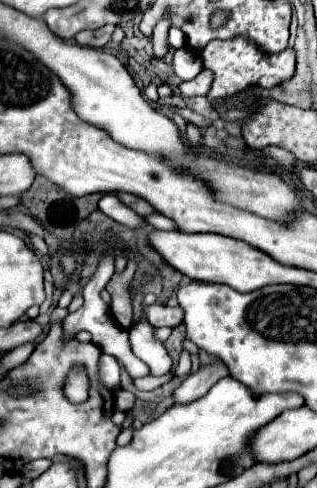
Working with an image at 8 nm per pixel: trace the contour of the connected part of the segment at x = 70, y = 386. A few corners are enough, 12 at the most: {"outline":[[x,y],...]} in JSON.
{"outline":[[82,366],[70,368],[64,396],[82,404],[88,398],[88,374]]}

